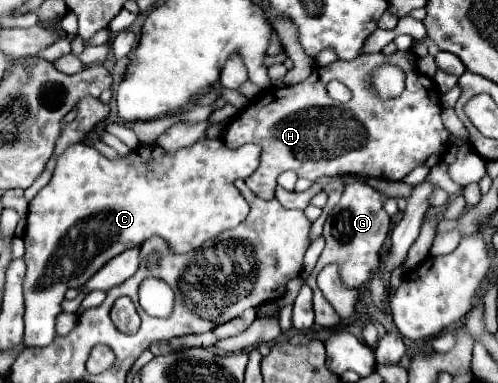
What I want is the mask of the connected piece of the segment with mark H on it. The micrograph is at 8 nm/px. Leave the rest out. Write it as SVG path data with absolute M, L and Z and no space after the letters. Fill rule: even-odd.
M397 50L391 56L379 54L367 54L357 56L357 60L337 60L325 68L315 68L311 76L305 82L287 86L287 88L271 88L269 92L263 92L261 98L257 98L247 110L237 114L223 136L223 142L229 148L239 148L247 142L255 142L263 148L261 152L261 164L257 172L253 172L245 182L253 192L265 200L271 200L275 196L275 182L277 176L285 170L295 170L299 178L317 180L321 176L371 176L371 178L385 178L385 180L403 180L413 168L427 166L433 168L437 162L443 160L449 148L449 130L441 122L441 104L439 104L439 90L433 84L431 78L419 74L413 64L409 62L409 52ZM377 64L395 64L405 72L405 90L401 96L393 100L381 100L373 94L369 88L369 80L373 74L373 68ZM331 80L341 80L353 94L353 98L347 104L335 102L327 94L327 84Z

